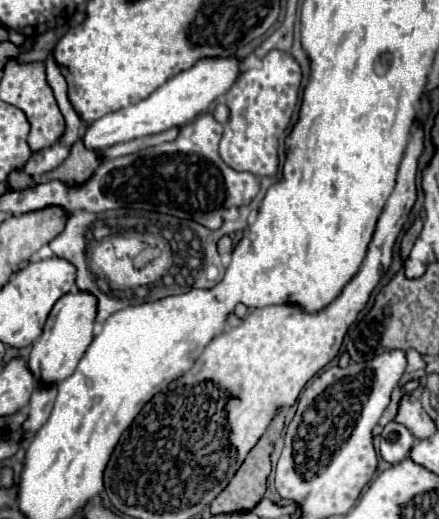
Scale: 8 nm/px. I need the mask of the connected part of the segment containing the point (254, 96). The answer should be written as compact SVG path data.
M274 49L261 60L252 53L242 61L240 70L243 71L236 83L224 95L230 115L224 123L224 133L220 139L220 157L236 171L248 171L258 179L274 177L280 165L280 137L288 129L290 117L298 103L302 69L290 53Z

